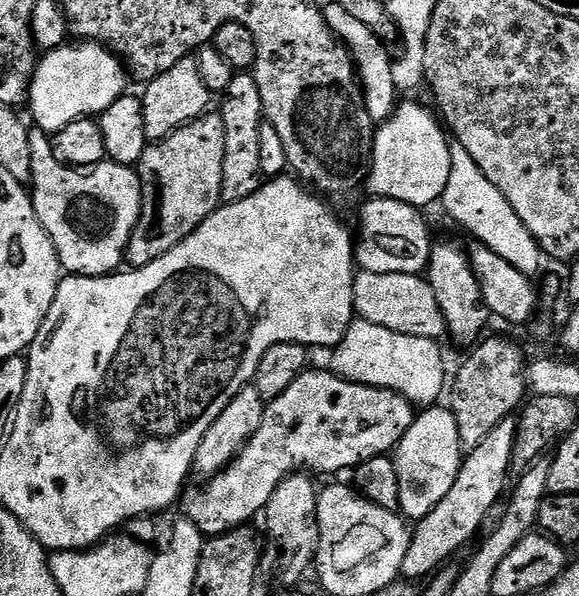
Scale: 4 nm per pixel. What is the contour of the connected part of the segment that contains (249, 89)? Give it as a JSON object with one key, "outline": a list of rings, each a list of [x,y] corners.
{"outline":[[[252,72],[233,73],[229,86],[222,93],[222,99],[224,103],[218,106],[218,113],[224,121],[226,152],[222,164],[220,197],[225,203],[230,203],[246,200],[246,196],[258,192],[262,185],[262,175],[258,164],[258,132],[266,119],[257,75]]]}

